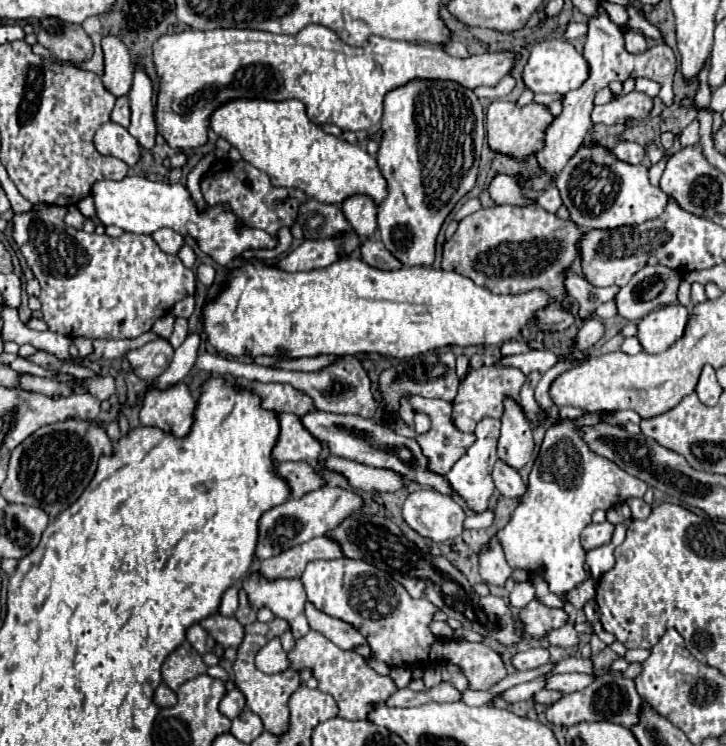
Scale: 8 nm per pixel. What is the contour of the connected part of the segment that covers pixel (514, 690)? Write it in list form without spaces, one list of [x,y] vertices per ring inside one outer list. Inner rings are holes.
[[[544,675],[544,677],[536,679],[536,681],[528,681],[528,683],[520,683],[520,685],[516,685],[516,687],[510,687],[510,689],[504,691],[500,697],[502,697],[508,705],[518,703],[518,701],[526,701],[526,699],[530,699],[534,693],[538,693],[540,689],[544,689],[546,677],[548,677],[548,675]]]

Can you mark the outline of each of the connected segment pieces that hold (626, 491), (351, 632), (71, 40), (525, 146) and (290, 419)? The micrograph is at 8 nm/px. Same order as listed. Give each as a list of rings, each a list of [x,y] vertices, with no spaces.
[[[590,413],[574,421],[558,421],[546,431],[540,455],[530,471],[528,491],[518,499],[518,505],[512,511],[506,527],[494,535],[500,541],[506,561],[512,569],[540,575],[548,583],[550,591],[562,599],[570,589],[586,579],[586,551],[580,545],[580,533],[590,525],[592,513],[596,509],[610,509],[618,503],[624,503],[628,497],[644,497],[648,489],[644,481],[628,475],[612,461],[596,455],[584,443],[580,425],[600,423],[600,417],[602,415],[598,413]]]
[[[306,603],[306,617],[310,629],[320,631],[324,637],[328,637],[334,645],[338,645],[344,651],[354,651],[358,645],[366,645],[364,635],[354,625],[348,625],[346,621],[318,611],[312,603]]]
[[[46,17],[40,21],[40,31],[36,39],[60,61],[80,63],[92,55],[92,41],[82,25],[72,25],[54,17]]]
[[[494,101],[488,107],[488,113],[486,113],[488,145],[494,151],[508,153],[508,155],[514,155],[514,157],[532,155],[534,151],[538,151],[542,147],[542,135],[544,135],[544,129],[550,121],[552,121],[552,115],[546,111],[544,105],[530,103],[530,105],[520,109],[514,103],[508,103],[508,101]]]
[[[280,413],[278,421],[280,421],[280,435],[272,449],[272,459],[276,463],[306,461],[310,465],[316,465],[322,445],[304,429],[300,417],[292,413]]]

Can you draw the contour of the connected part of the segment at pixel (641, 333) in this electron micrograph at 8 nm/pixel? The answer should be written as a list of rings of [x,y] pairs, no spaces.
[[[666,305],[644,319],[638,321],[638,341],[646,353],[662,353],[684,333],[688,321],[688,307],[684,305]]]

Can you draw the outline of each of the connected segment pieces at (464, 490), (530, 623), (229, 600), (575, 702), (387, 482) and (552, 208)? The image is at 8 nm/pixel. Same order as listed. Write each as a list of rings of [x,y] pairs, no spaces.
[[[490,417],[482,419],[474,433],[476,433],[476,443],[454,463],[454,467],[446,475],[446,479],[448,479],[450,487],[452,487],[452,491],[460,499],[464,499],[466,507],[472,513],[484,513],[488,509],[488,501],[490,501],[490,497],[494,493],[494,483],[492,483],[490,473],[492,473],[494,463],[498,461],[498,457],[496,457],[496,441],[500,437],[500,419],[490,419]]]
[[[536,599],[530,601],[522,613],[520,619],[524,623],[524,631],[532,637],[542,637],[552,629],[558,629],[566,623],[566,613],[564,609],[550,609],[538,603]]]
[[[230,587],[224,595],[222,595],[222,601],[220,601],[220,609],[218,613],[224,615],[224,617],[232,617],[238,609],[238,589],[236,587]]]
[[[604,675],[604,677],[596,677],[594,683],[582,691],[562,695],[562,699],[558,699],[546,709],[546,719],[552,725],[564,725],[564,727],[570,727],[582,721],[612,721],[612,723],[630,727],[638,721],[640,705],[642,705],[642,697],[636,693],[632,679]]]
[[[330,455],[322,461],[322,467],[334,473],[340,473],[348,479],[354,489],[360,491],[376,491],[376,493],[394,493],[408,485],[400,473],[392,473],[392,469],[376,469],[370,465],[360,465],[356,461],[348,461],[344,457]]]
[[[550,187],[550,189],[542,191],[542,195],[536,199],[536,203],[538,203],[542,209],[546,209],[548,213],[556,213],[556,211],[560,209],[560,205],[562,205],[562,199],[560,199],[558,189],[556,189],[556,187]]]

